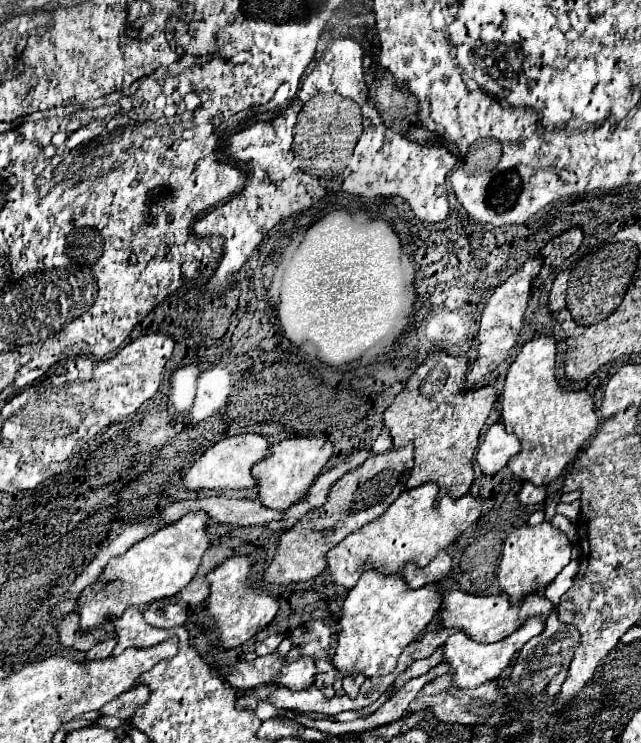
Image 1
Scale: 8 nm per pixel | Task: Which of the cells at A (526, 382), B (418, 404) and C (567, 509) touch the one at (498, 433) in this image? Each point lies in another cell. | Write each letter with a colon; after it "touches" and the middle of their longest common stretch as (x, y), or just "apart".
A: touches (517, 440)
B: touches (474, 452)
C: apart

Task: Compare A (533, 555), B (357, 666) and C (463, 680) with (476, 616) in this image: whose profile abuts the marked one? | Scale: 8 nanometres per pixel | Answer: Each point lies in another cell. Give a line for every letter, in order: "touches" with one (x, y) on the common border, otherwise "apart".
A: touches (523, 599)
B: touches (440, 604)
C: touches (504, 636)

